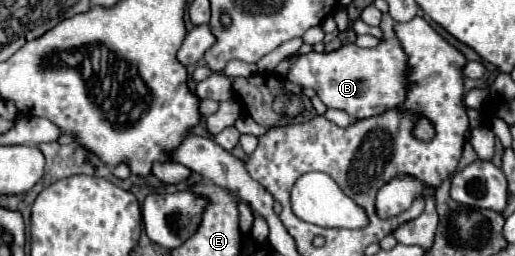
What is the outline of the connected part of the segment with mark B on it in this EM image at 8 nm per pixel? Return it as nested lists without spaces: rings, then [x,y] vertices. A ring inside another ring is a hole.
[[[391,34],[389,38],[383,38],[379,46],[375,48],[359,48],[357,44],[345,44],[335,52],[329,54],[317,54],[309,52],[307,56],[295,58],[293,66],[287,74],[287,80],[293,84],[299,84],[303,88],[313,88],[321,102],[327,108],[345,110],[353,118],[371,118],[377,114],[383,114],[389,108],[397,108],[403,102],[403,80],[407,80],[407,56],[399,44],[399,40]]]

